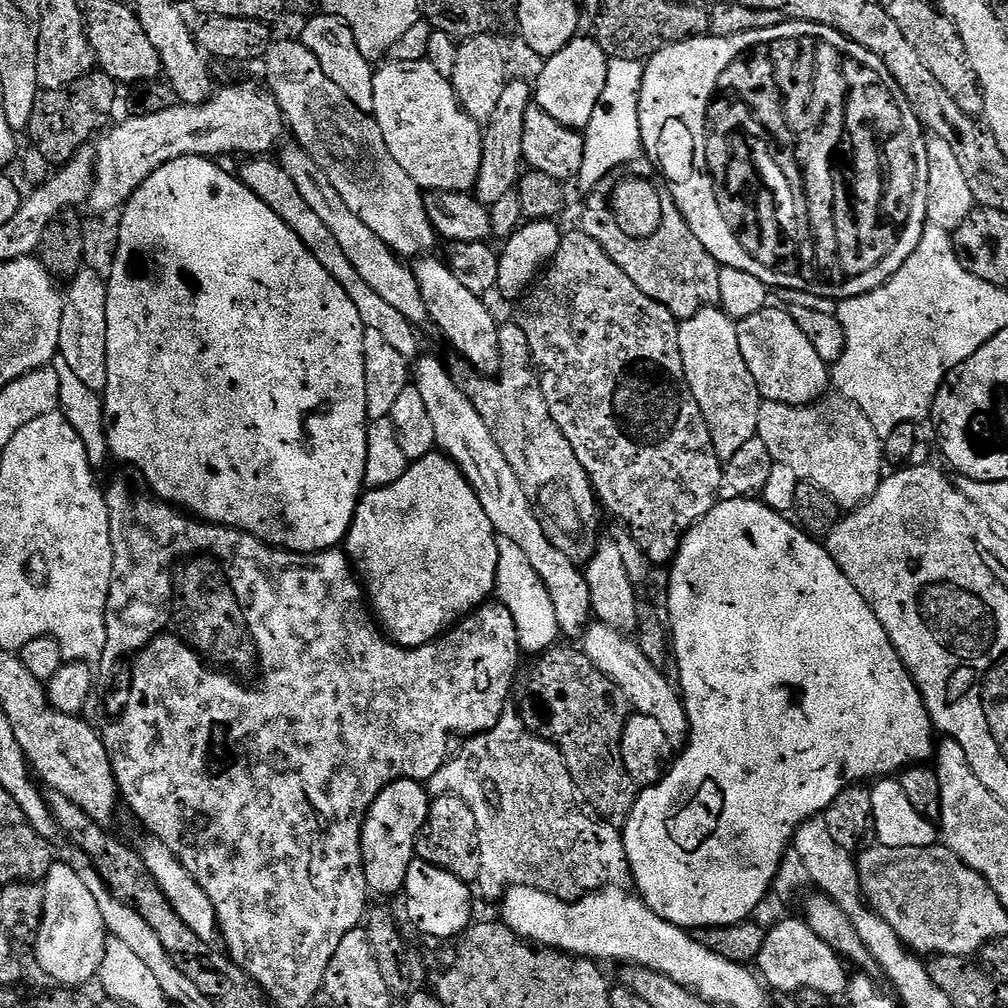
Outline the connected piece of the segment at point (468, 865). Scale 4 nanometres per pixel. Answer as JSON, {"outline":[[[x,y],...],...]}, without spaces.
{"outline":[[[438,796],[429,803],[428,817],[416,840],[416,855],[427,864],[438,866],[460,880],[479,881],[482,870],[480,831],[474,810],[470,810],[461,796]]]}

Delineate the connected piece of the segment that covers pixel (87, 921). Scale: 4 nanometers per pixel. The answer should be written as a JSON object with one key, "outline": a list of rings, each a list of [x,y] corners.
{"outline":[[[63,862],[53,863],[42,883],[44,917],[34,941],[41,970],[60,986],[84,986],[87,980],[95,981],[109,935],[102,922],[102,910],[98,910],[98,902],[94,902],[94,894],[86,890],[82,878]]]}

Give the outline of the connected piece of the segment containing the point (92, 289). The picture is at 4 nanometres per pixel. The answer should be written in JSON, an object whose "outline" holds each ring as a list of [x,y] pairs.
{"outline":[[[91,266],[80,269],[66,288],[64,309],[62,310],[62,330],[60,331],[59,354],[66,358],[67,365],[74,370],[75,376],[84,385],[96,392],[103,393],[108,385],[108,367],[106,366],[106,298],[108,282],[99,276]]]}

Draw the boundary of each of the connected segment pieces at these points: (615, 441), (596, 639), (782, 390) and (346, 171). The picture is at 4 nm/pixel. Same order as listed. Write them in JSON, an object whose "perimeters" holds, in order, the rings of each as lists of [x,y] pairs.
{"perimeters":[[[[583,230],[576,232],[565,231],[560,238],[558,254],[548,265],[546,271],[539,277],[538,283],[519,301],[520,317],[518,323],[520,329],[530,338],[530,348],[532,358],[538,369],[540,385],[546,398],[546,406],[550,410],[553,422],[562,430],[566,442],[574,446],[574,454],[578,462],[586,470],[590,478],[592,488],[596,491],[596,499],[601,505],[604,504],[617,516],[619,523],[628,529],[634,542],[642,550],[642,554],[648,559],[649,565],[664,564],[671,565],[676,559],[676,551],[684,541],[684,536],[696,525],[697,520],[701,520],[721,499],[724,483],[724,469],[722,461],[714,450],[714,442],[710,438],[710,430],[706,426],[706,418],[702,410],[698,410],[698,402],[694,402],[694,394],[690,394],[690,386],[686,382],[686,370],[682,366],[682,350],[678,350],[678,330],[680,325],[674,314],[666,310],[654,298],[642,294],[630,278],[616,265],[615,262],[590,238]]],[[[608,622],[589,623],[583,633],[582,651],[588,655],[590,662],[594,662],[594,666],[598,666],[600,673],[612,679],[628,695],[631,707],[639,715],[655,718],[672,741],[683,741],[688,735],[688,712],[681,693],[674,687],[673,681],[671,684],[664,677],[663,671],[650,664],[637,641],[631,635],[623,636],[616,628],[619,627]]],[[[769,306],[737,323],[742,358],[746,358],[746,366],[750,366],[750,374],[754,374],[754,382],[764,400],[790,406],[814,404],[829,391],[829,365],[818,358],[806,334],[798,330],[798,322],[794,322],[791,311],[780,308]]],[[[299,39],[273,43],[267,51],[266,64],[266,84],[284,114],[285,125],[290,129],[291,135],[292,132],[296,135],[293,136],[295,143],[301,144],[306,154],[310,154],[310,158],[314,158],[314,162],[326,170],[326,178],[330,178],[334,190],[342,194],[342,202],[346,202],[346,206],[350,206],[350,210],[354,210],[354,214],[358,214],[358,218],[362,218],[362,222],[366,222],[366,226],[370,226],[370,230],[374,230],[374,234],[378,234],[378,238],[382,238],[382,242],[386,242],[386,246],[397,256],[420,258],[431,253],[432,247],[438,243],[438,237],[426,214],[425,193],[416,185],[414,178],[410,178],[410,174],[406,174],[406,170],[394,162],[394,154],[386,150],[386,138],[382,138],[376,117],[358,110],[350,102],[343,90],[326,76],[319,58]]]]}

